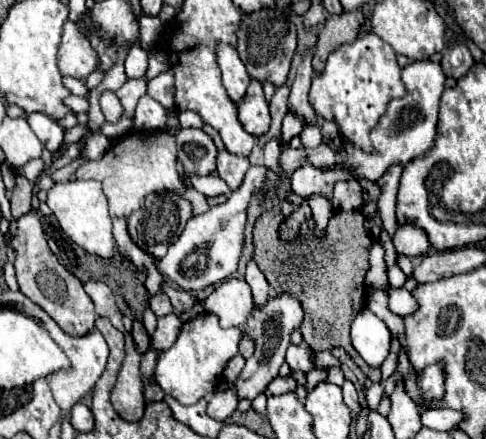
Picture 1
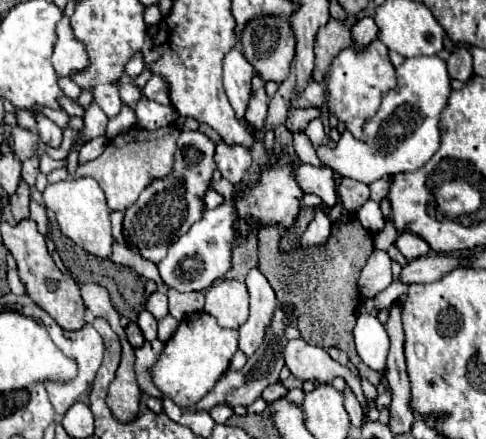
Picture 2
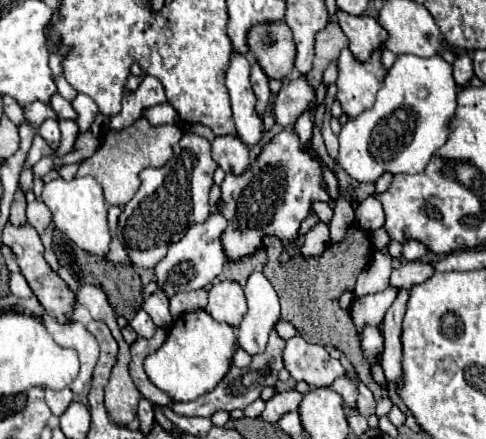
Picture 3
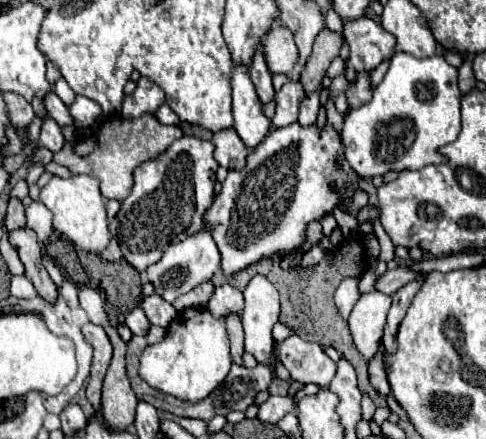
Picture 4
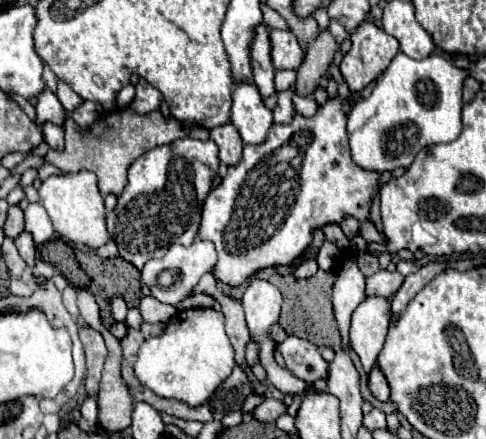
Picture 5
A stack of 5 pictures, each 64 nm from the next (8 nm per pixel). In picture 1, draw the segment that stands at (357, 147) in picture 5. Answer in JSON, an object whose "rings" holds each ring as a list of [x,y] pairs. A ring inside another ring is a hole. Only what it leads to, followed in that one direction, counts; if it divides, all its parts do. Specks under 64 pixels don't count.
{"rings":[[[416,60],[402,68],[402,82],[406,86],[406,96],[390,100],[384,116],[380,116],[376,128],[372,128],[372,152],[364,152],[362,148],[356,148],[348,140],[344,140],[338,150],[332,150],[328,144],[320,144],[318,148],[304,148],[304,150],[288,148],[280,156],[280,166],[286,172],[294,172],[304,164],[314,164],[314,166],[346,170],[358,180],[380,180],[390,166],[394,164],[406,166],[412,160],[426,156],[434,148],[438,108],[440,108],[440,98],[446,90],[444,86],[446,76],[440,64],[430,60]]]}

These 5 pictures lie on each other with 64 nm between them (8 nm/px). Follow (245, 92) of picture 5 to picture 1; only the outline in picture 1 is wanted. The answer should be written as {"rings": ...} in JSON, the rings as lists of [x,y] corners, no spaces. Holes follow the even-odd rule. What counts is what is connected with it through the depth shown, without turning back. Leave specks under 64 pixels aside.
{"rings":[[[220,44],[216,54],[218,54],[218,66],[222,70],[224,88],[226,88],[228,96],[230,96],[230,100],[234,104],[240,104],[240,100],[244,98],[244,92],[248,90],[248,84],[250,84],[248,70],[244,68],[244,62],[240,60],[234,46]]]}

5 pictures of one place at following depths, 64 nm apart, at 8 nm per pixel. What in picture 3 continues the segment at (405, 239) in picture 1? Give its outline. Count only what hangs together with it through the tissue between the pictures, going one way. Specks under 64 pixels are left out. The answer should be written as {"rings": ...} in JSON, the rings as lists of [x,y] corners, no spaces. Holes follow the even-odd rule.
{"rings":[[[408,240],[406,244],[404,244],[404,260],[420,260],[424,254],[428,252],[428,248],[422,244],[422,242],[416,242],[416,240]]]}

